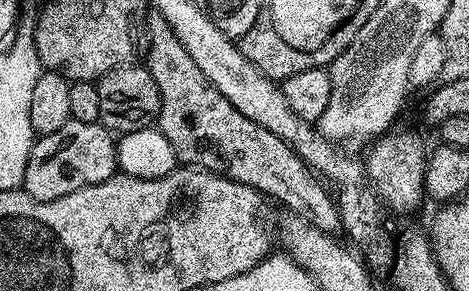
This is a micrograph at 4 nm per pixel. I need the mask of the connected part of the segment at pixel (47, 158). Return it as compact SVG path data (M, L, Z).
M67 121L65 127L61 127L61 131L53 131L49 135L39 137L32 145L22 188L33 199L52 201L61 199L61 195L69 195L81 187L101 183L115 176L117 172L116 144L112 130L107 129L99 121Z

